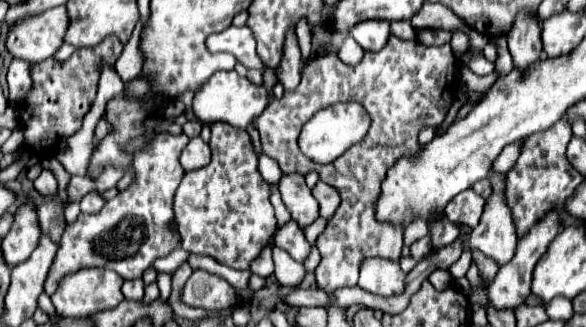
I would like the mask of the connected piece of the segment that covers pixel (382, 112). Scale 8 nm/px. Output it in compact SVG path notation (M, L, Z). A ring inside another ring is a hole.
M391 36L387 46L379 52L365 52L363 60L357 66L345 66L337 54L325 54L319 58L313 58L303 66L303 78L301 84L295 92L285 92L281 100L275 100L273 104L267 106L267 110L257 118L255 126L261 134L261 144L263 152L273 158L283 174L309 174L317 172L319 178L331 186L335 186L341 194L341 206L337 212L329 218L329 224L325 232L317 240L317 248L321 252L321 264L315 270L317 278L317 288L323 290L325 294L333 294L335 290L343 286L357 286L359 278L359 266L367 258L387 258L387 260L399 260L401 258L401 248L403 248L403 232L405 228L401 224L389 224L389 222L379 222L375 218L375 202L379 200L379 188L381 182L387 178L389 168L403 158L403 154L411 154L411 150L419 150L417 134L421 128L427 126L439 126L453 102L451 90L455 86L457 78L457 66L455 66L455 56L451 52L451 46L425 46L419 42L407 42L399 40L397 36ZM347 100L357 100L361 102L369 116L371 116L371 128L369 134L361 144L351 146L339 160L331 164L315 164L309 158L303 156L303 152L297 146L297 136L301 132L301 126L321 108L331 106L333 102L347 102Z

